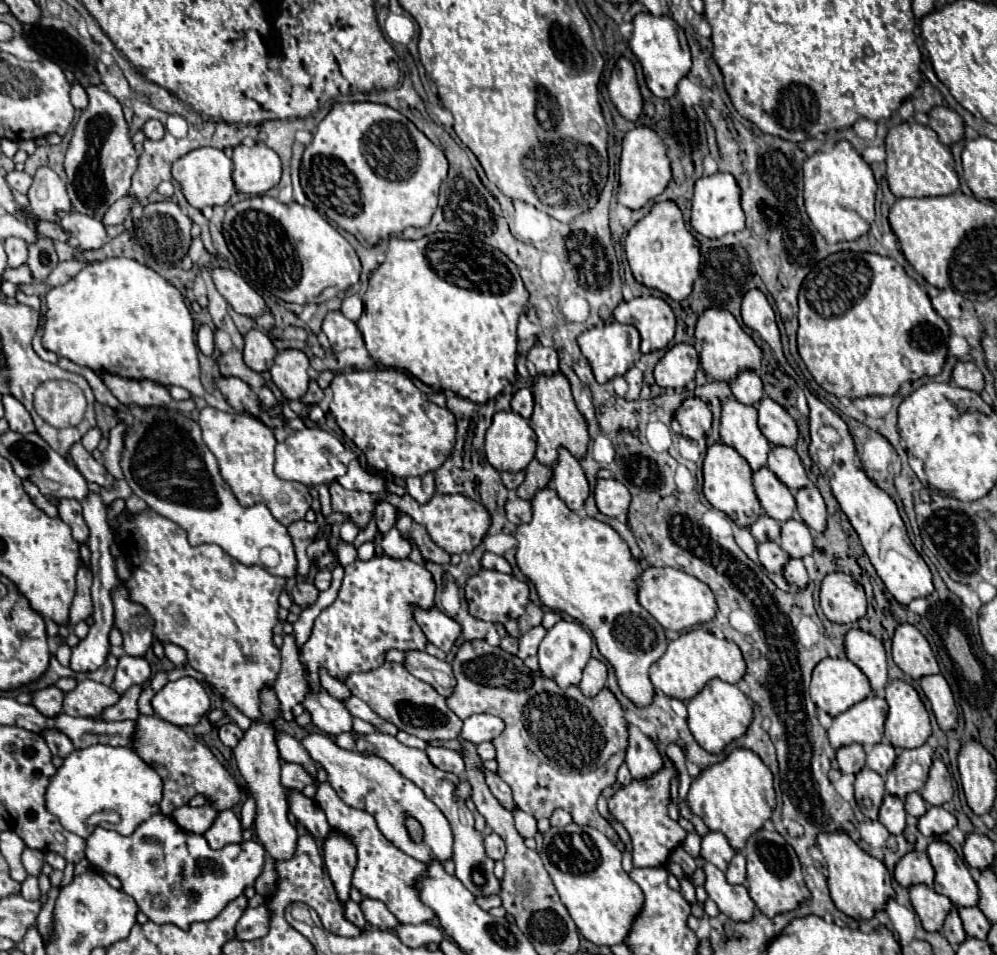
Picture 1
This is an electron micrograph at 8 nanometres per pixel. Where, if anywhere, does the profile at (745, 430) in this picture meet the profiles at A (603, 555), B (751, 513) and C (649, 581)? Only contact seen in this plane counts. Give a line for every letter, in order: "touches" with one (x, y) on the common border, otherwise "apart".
A: apart
B: touches (738, 453)
C: apart

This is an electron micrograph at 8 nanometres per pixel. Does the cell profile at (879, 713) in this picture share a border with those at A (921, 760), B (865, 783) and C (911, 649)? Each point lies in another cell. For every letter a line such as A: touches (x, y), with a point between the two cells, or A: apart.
A: apart
B: apart
C: apart

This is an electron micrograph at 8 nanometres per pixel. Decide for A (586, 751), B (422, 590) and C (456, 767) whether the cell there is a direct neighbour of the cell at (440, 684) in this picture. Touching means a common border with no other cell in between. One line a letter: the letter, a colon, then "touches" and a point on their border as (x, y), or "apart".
A: touches (454, 679)
B: touches (414, 648)
C: apart

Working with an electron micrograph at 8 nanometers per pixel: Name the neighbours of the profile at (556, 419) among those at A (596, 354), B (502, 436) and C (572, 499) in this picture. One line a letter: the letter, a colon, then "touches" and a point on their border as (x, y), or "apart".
A: apart
B: touches (536, 438)
C: touches (568, 451)

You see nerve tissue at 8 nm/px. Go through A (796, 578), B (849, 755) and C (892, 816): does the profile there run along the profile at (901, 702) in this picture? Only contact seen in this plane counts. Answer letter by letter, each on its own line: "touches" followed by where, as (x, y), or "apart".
A: apart
B: apart
C: apart

